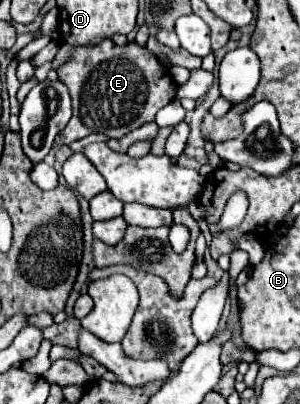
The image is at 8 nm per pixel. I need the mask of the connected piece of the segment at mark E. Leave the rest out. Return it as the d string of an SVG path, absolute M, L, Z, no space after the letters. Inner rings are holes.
M102 40L94 48L74 48L68 62L56 68L58 80L64 82L72 96L72 118L68 126L56 136L58 144L70 144L80 140L92 132L106 134L108 138L122 138L134 128L140 128L146 122L154 120L154 114L174 100L174 82L166 66L158 62L158 58L146 48L138 46L136 42L128 42L126 46L116 46L112 40Z

